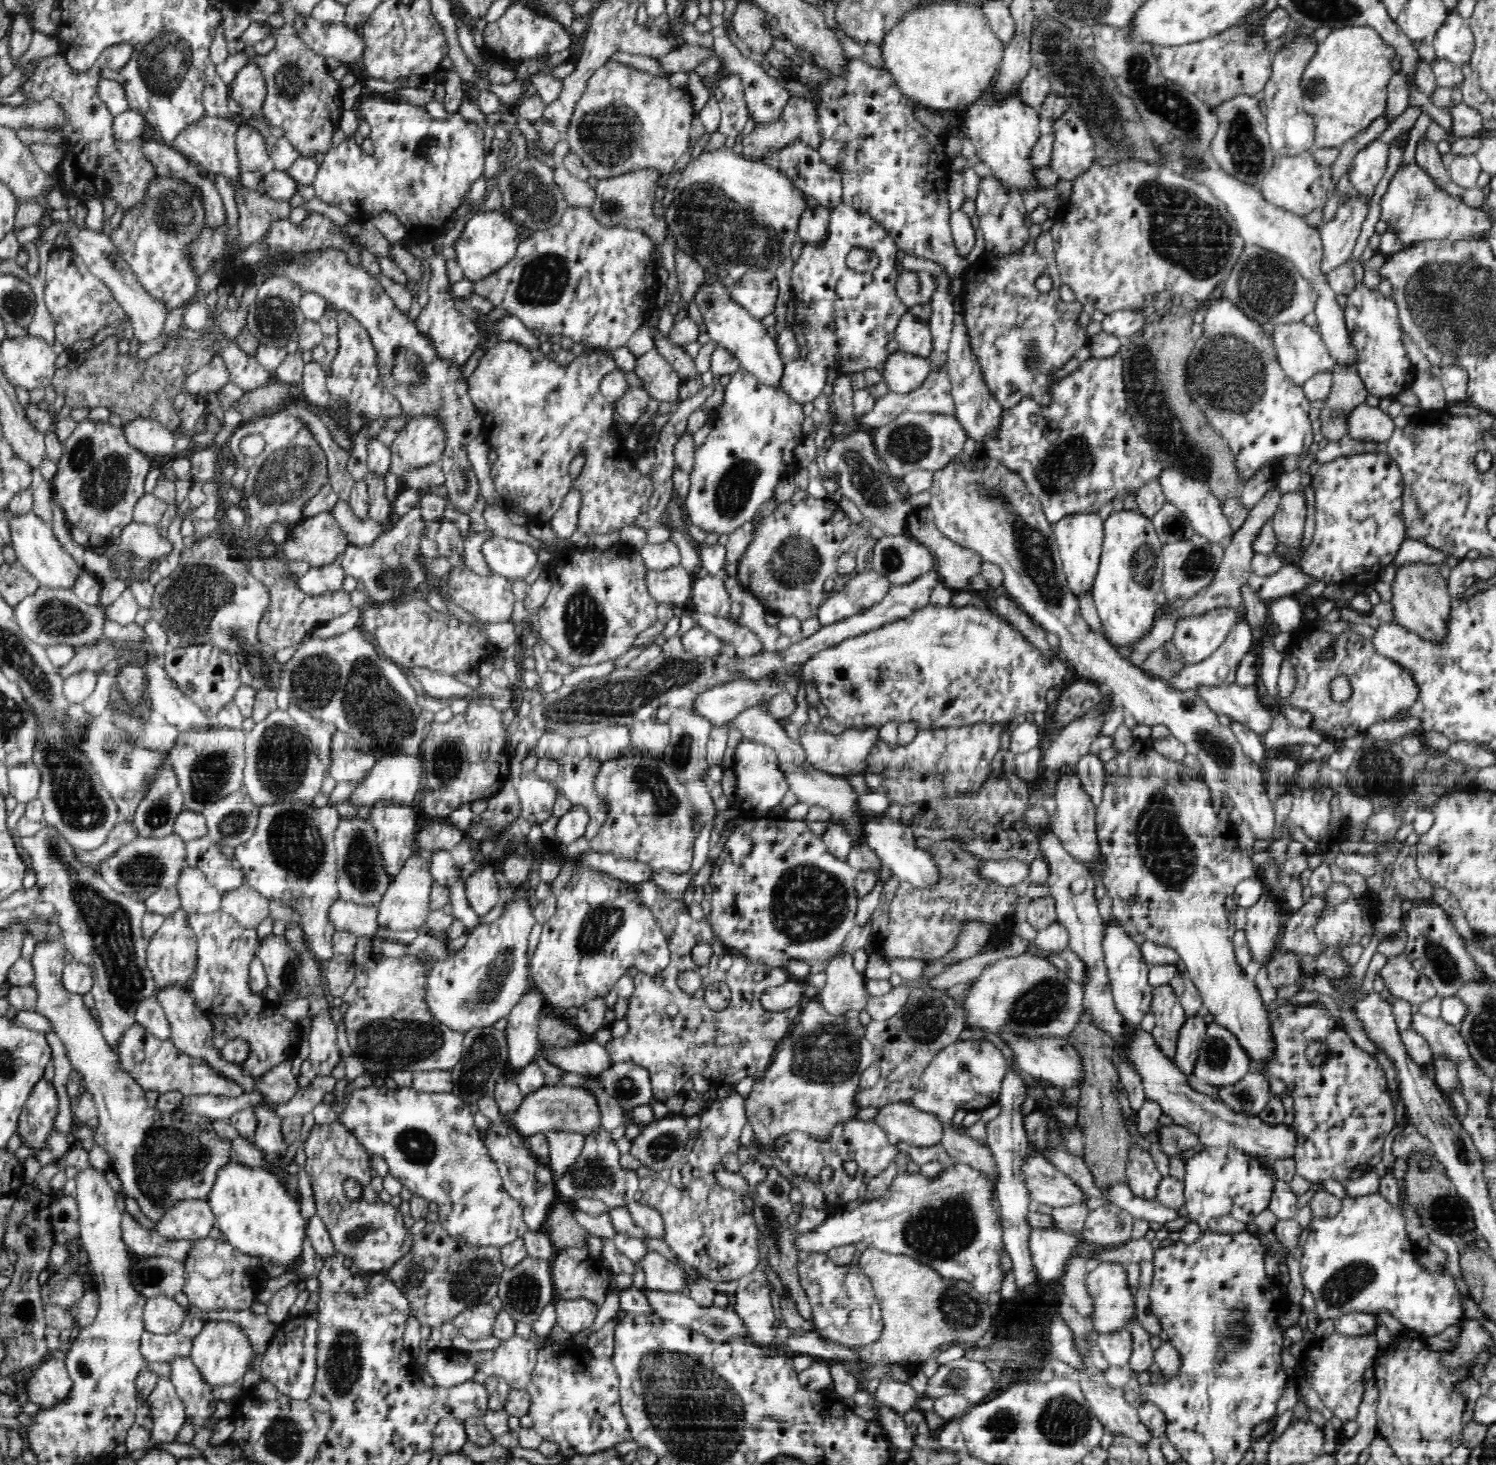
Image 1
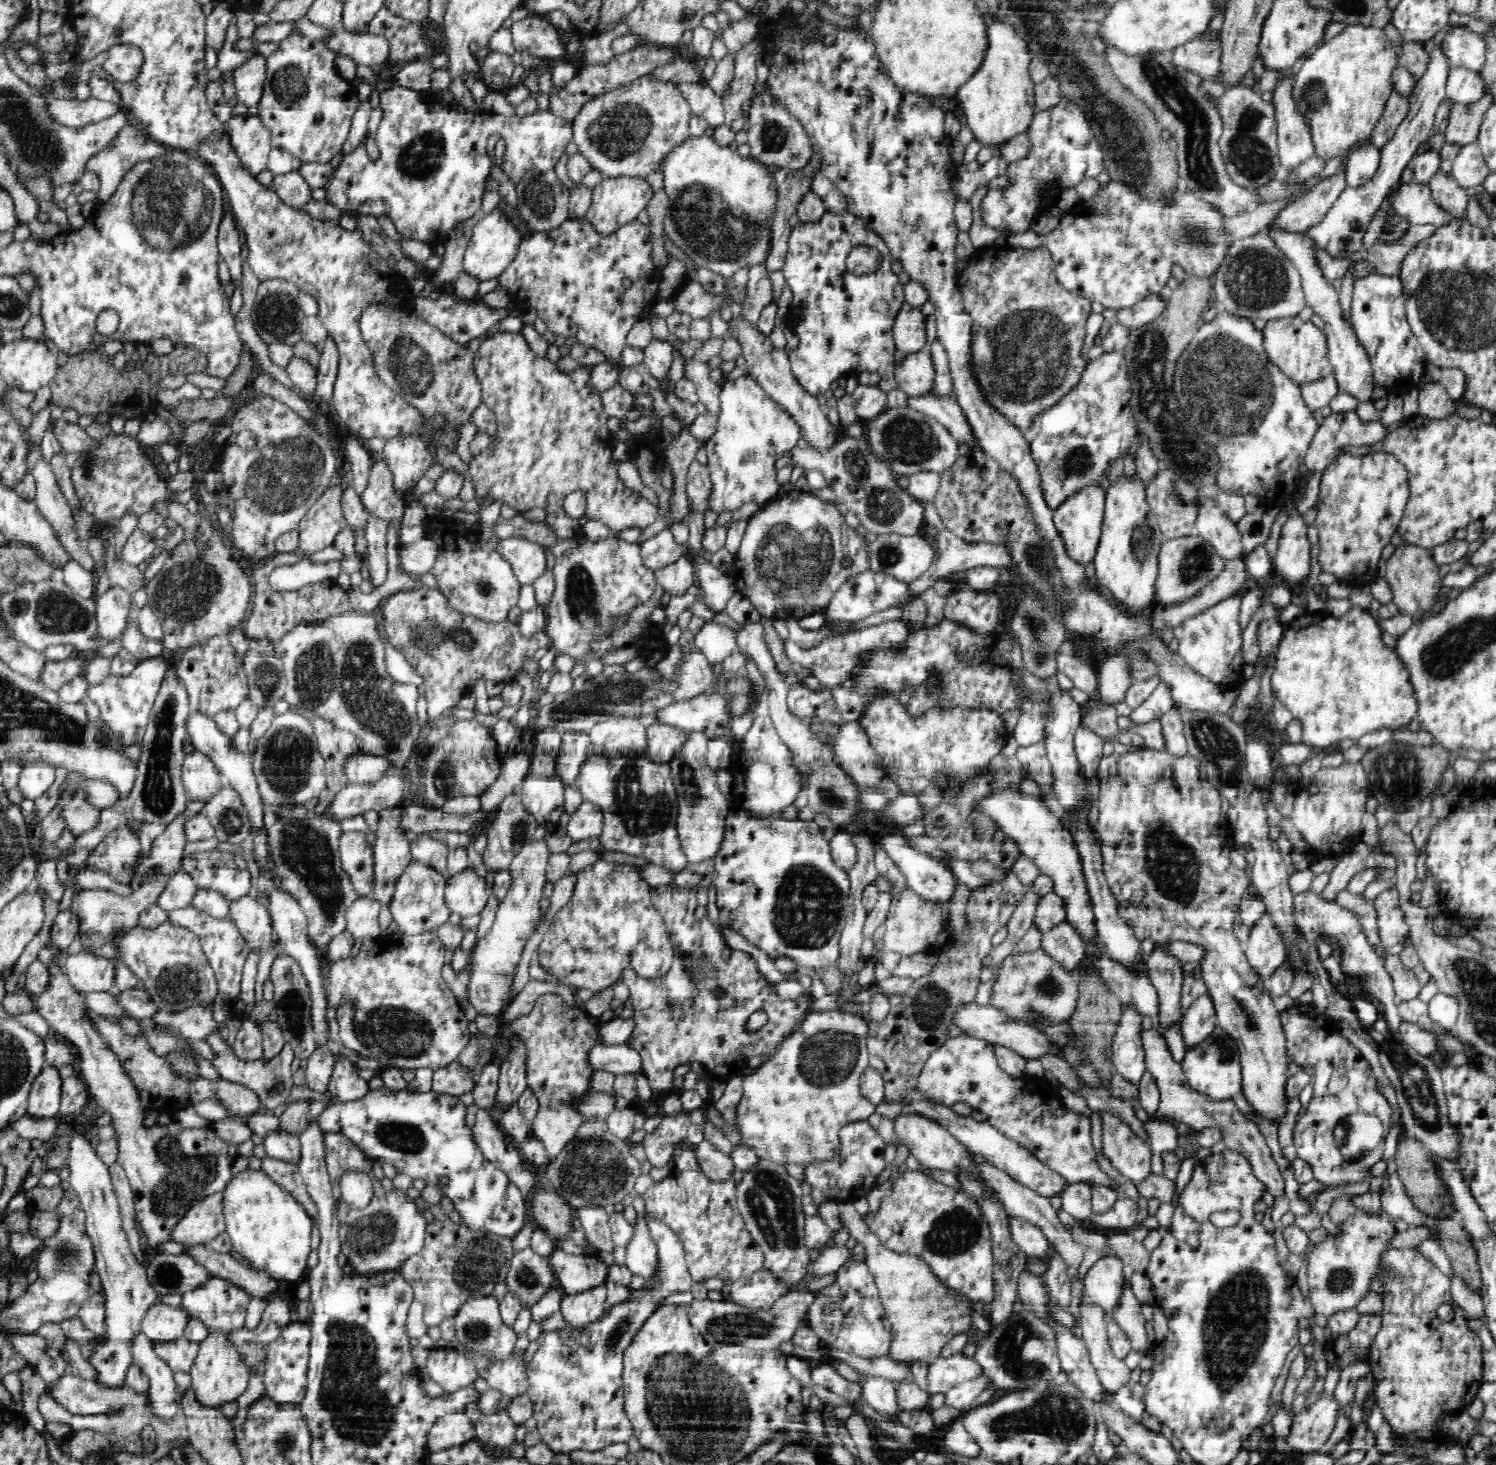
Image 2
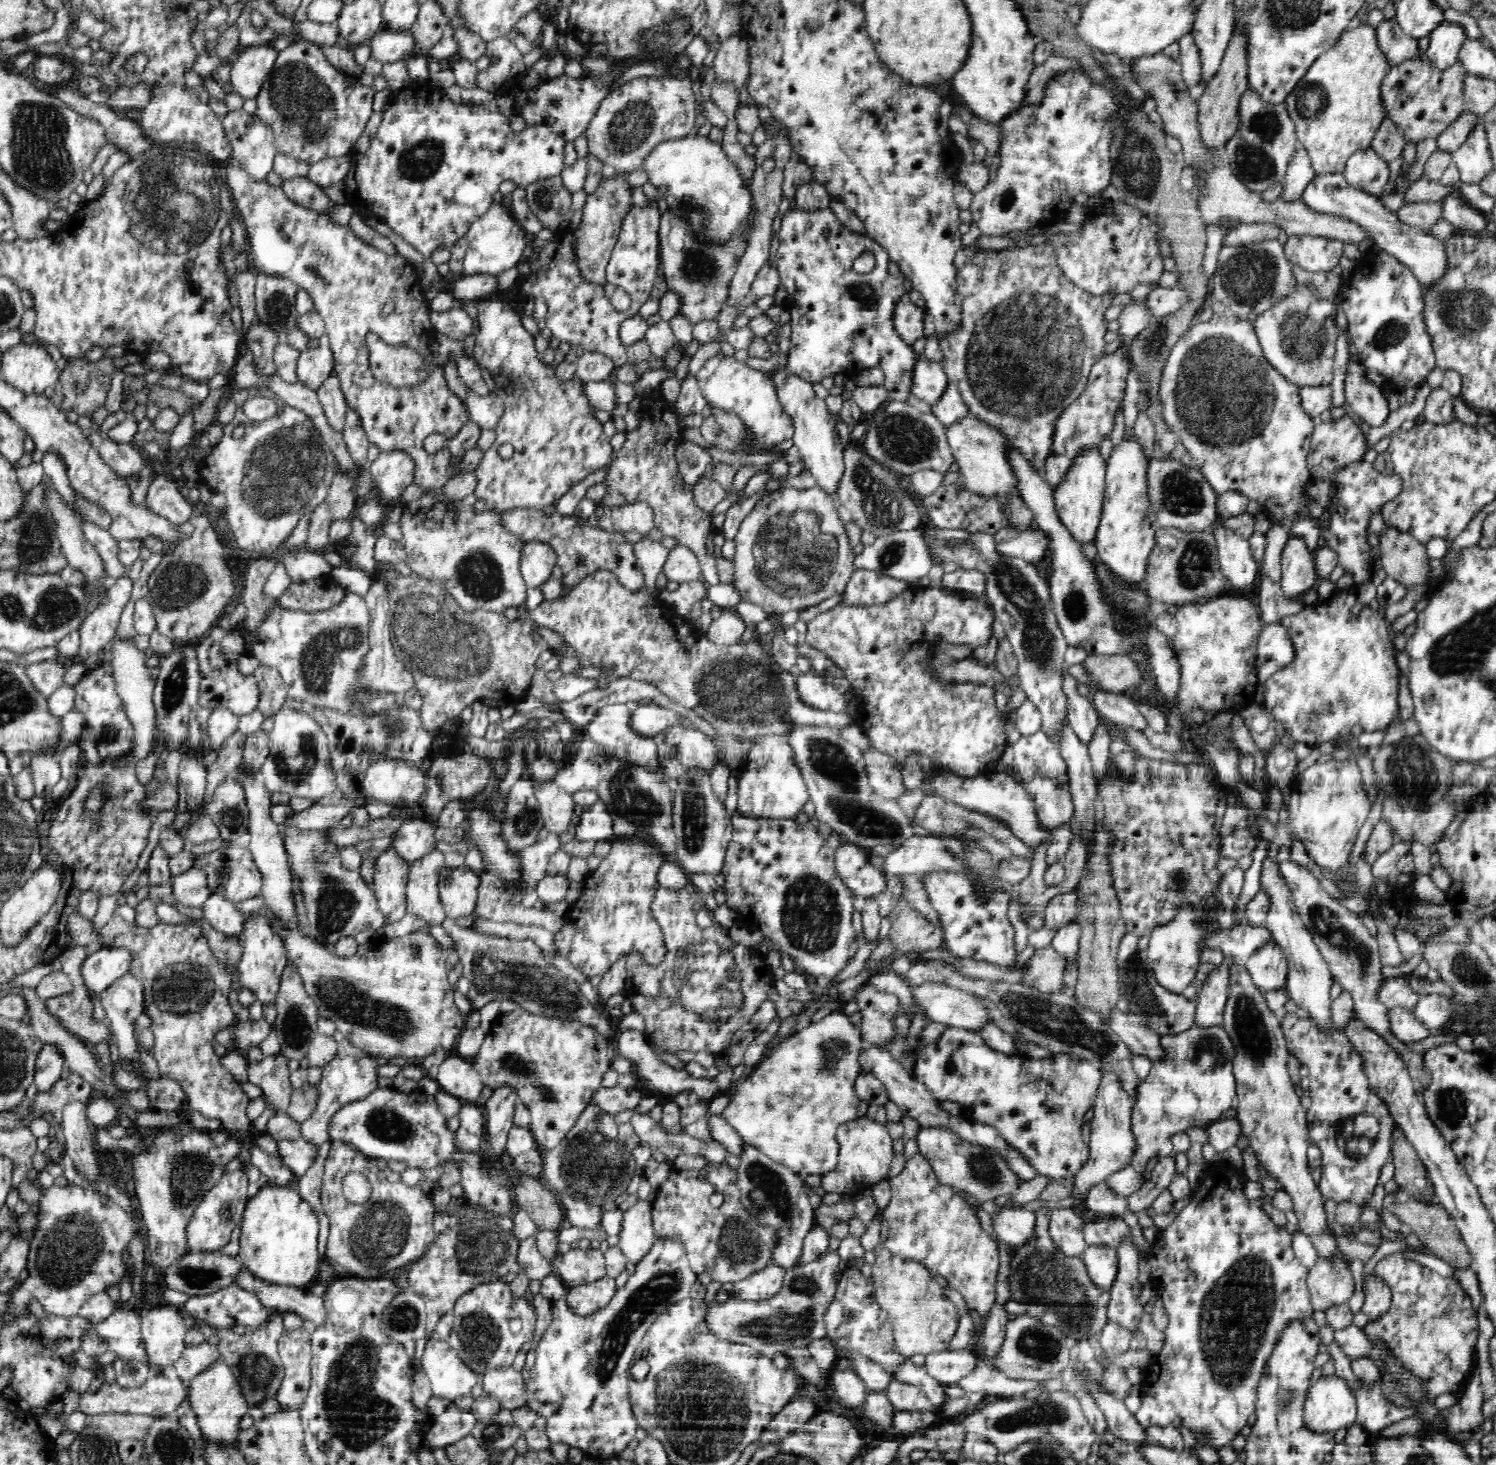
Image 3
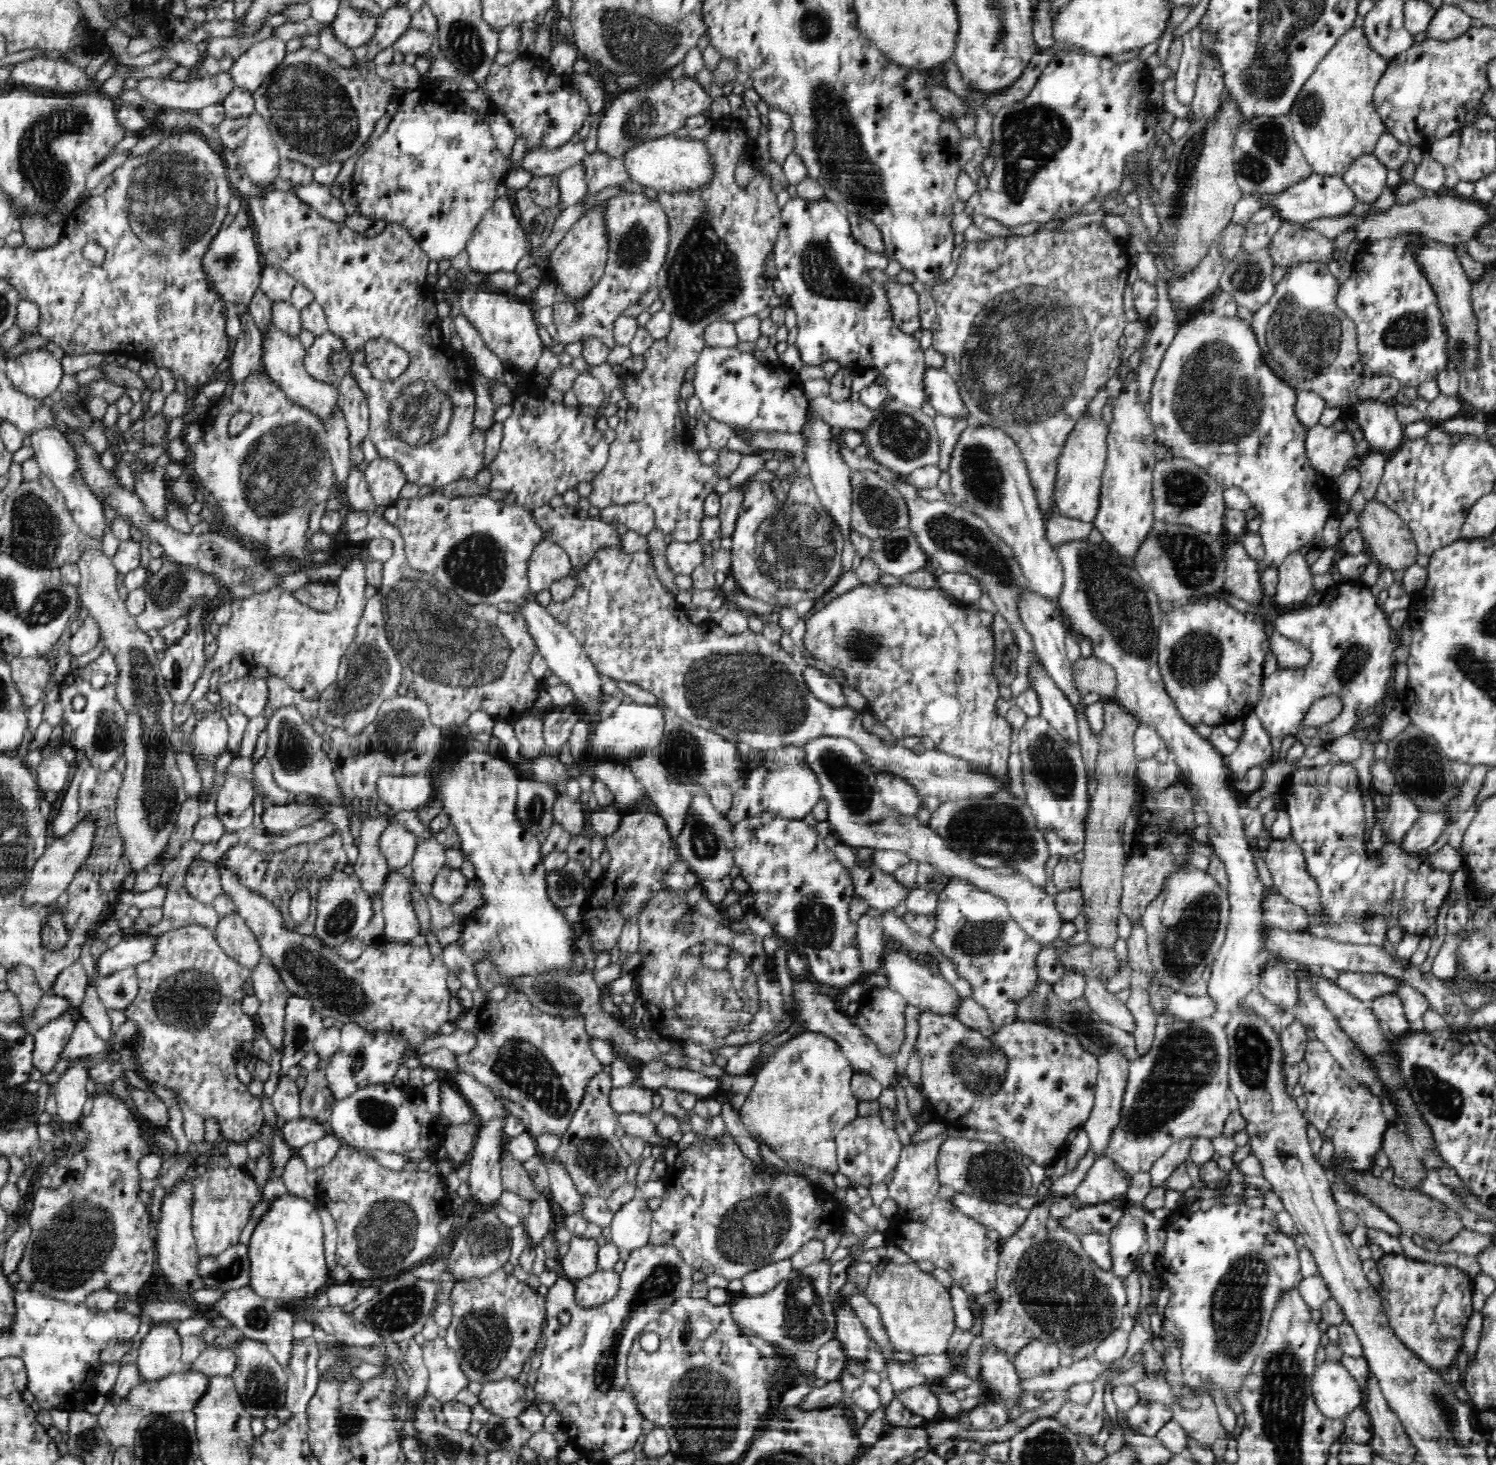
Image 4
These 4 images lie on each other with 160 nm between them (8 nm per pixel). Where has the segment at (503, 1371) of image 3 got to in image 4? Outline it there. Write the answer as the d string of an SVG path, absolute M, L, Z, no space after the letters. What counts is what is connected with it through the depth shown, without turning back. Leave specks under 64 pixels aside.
M510 1379L484 1383L479 1399L491 1415L502 1419L519 1418L532 1404L526 1397L525 1386Z

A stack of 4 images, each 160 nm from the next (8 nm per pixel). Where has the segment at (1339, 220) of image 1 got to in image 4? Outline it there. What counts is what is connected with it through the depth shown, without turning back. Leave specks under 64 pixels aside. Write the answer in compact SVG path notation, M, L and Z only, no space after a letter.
M1444 3L1444 5L1437 10L1428 29L1425 30L1426 36L1434 40L1451 39L1470 29L1471 21L1472 18L1466 15L1460 7Z

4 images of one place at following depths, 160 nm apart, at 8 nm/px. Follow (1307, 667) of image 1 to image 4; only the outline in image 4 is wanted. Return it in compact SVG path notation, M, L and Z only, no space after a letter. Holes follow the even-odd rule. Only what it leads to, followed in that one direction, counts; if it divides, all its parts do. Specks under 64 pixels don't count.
M1345 582L1344 586L1328 587L1325 592L1324 598L1318 605L1278 614L1272 622L1278 634L1302 643L1311 652L1311 659L1302 668L1278 667L1274 673L1262 679L1262 696L1252 712L1262 721L1262 726L1270 737L1284 738L1299 732L1328 744L1340 736L1353 734L1355 728L1360 726L1361 720L1379 710L1386 699L1388 682L1395 662L1392 655L1394 630L1390 626L1387 614L1378 605L1376 594L1372 590L1362 590ZM1328 695L1336 696L1342 702L1343 710L1340 715L1332 722L1316 728L1302 726L1306 712L1316 702L1315 700Z

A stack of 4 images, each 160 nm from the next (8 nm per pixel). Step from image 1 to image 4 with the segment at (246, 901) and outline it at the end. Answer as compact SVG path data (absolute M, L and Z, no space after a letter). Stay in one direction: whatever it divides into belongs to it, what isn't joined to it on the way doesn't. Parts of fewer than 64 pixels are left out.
M266 956L260 958L258 966L251 972L254 996L260 1006L257 1012L261 1018L263 1032L274 1049L285 1054L285 1008L291 996L279 973Z

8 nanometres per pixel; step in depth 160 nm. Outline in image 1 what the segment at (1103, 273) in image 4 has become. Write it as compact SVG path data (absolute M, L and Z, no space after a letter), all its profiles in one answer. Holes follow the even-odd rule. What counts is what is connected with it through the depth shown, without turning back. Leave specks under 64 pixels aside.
M1047 229L1034 239L1026 242L1022 248L1012 251L1008 258L977 258L972 268L962 274L963 287L966 288L964 300L965 324L968 325L968 335L973 353L977 356L981 366L984 382L991 394L998 399L1003 409L1010 410L1026 398L1030 398L1039 405L1047 405L1052 399L1052 386L1058 382L1052 381L1049 375L1062 368L1076 350L1087 346L1084 326L1076 324L1082 302L1066 304L1060 300L1061 276L1057 269L1053 238ZM1042 274L1048 274L1052 279L1050 291L1040 293L1034 282Z

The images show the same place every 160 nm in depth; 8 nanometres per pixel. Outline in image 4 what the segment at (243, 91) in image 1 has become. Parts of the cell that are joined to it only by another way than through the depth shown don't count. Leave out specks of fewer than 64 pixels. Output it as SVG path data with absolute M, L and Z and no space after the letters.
M271 36L255 43L229 70L234 85L253 94L283 61L286 53L286 43L278 37Z

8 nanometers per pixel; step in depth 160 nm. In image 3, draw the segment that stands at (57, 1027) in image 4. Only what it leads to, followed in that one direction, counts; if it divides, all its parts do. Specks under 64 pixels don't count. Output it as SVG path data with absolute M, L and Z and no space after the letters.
M44 1045L36 1060L34 1086L39 1092L52 1088L52 1084L60 1080L64 1057L54 1046Z

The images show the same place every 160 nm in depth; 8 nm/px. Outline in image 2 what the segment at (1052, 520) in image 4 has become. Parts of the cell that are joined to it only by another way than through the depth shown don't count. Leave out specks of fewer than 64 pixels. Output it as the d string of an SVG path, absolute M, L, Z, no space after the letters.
M932 501L926 502L923 505L923 517L925 522L932 525L932 527L936 529L938 560L934 561L933 567L930 568L925 575L920 576L918 580L914 580L914 582L907 584L909 594L911 594L911 600L918 598L918 596L920 596L922 592L926 592L928 588L933 588L934 584L936 584L939 579L950 578L950 576L956 574L957 572L966 572L978 566L994 566L999 569L1005 569L1010 566L1012 556L1014 555L1011 554L1009 546L1004 546L1003 544L992 544L991 542L964 542L957 536L953 536L945 527L941 516L938 515L937 511L935 511Z

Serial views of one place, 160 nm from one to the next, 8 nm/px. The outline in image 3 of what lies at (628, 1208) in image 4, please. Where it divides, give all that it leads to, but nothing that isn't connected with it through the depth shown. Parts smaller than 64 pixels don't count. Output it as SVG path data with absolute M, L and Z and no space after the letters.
M638 1199L636 1203L622 1214L622 1230L620 1230L619 1246L624 1256L632 1264L650 1252L657 1239L654 1234L651 1204L648 1200Z

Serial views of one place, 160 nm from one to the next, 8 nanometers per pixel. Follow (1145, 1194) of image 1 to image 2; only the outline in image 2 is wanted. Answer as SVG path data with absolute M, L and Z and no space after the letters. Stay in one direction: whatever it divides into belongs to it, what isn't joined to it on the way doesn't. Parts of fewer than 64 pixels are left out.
M1101 1112L1101 1120L1103 1153L1110 1160L1112 1166L1120 1174L1123 1174L1124 1178L1128 1178L1135 1186L1140 1185L1152 1173L1152 1160L1150 1159L1152 1153L1148 1143L1139 1139L1127 1124L1122 1123L1111 1113Z

